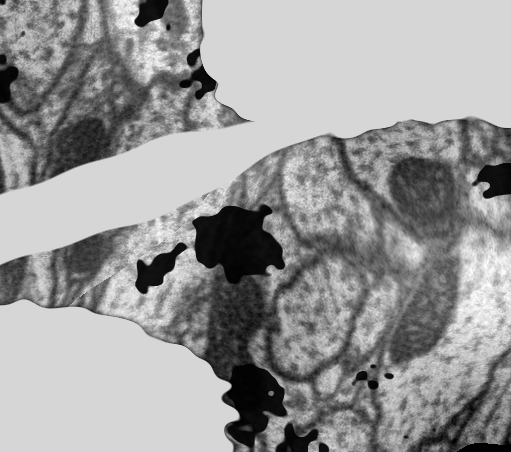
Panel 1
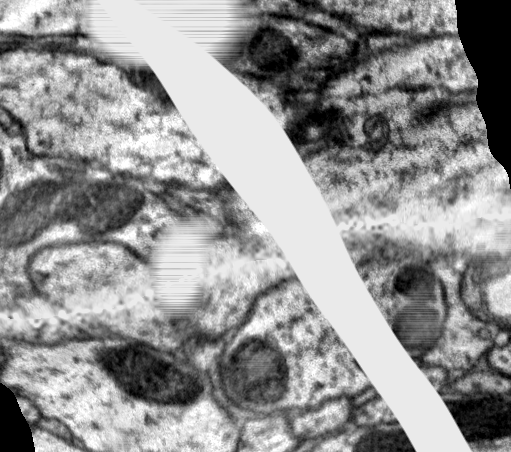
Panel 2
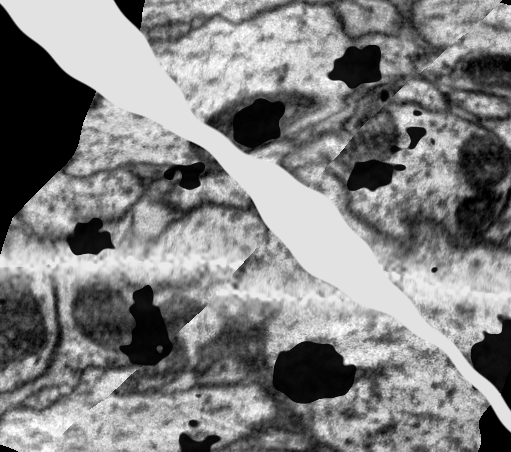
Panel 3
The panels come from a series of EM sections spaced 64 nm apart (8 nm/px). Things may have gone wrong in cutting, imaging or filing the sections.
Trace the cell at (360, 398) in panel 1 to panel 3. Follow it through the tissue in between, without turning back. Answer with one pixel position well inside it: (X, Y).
(146, 172)

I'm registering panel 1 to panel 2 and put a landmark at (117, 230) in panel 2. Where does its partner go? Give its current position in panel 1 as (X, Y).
(263, 295)

